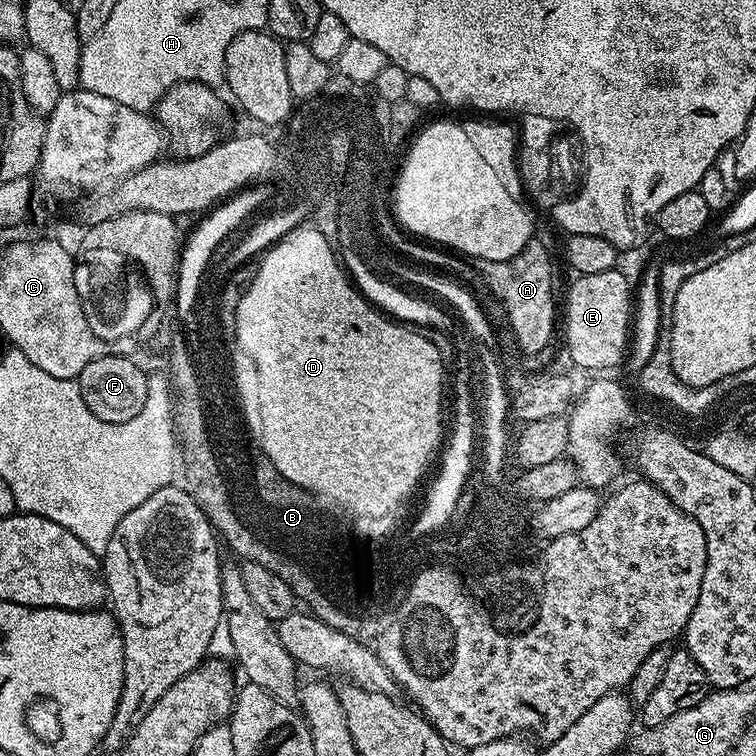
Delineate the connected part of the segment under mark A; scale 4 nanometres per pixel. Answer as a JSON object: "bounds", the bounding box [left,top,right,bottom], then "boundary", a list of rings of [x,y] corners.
{"bounds":[475,238,558,353],"boundary":[[[539,238],[529,240],[528,245],[514,258],[509,260],[476,260],[475,271],[485,276],[491,295],[499,300],[510,318],[510,326],[516,335],[521,353],[540,352],[552,340],[552,327],[558,324],[558,304],[552,301],[552,260],[548,257],[548,248]]]}

